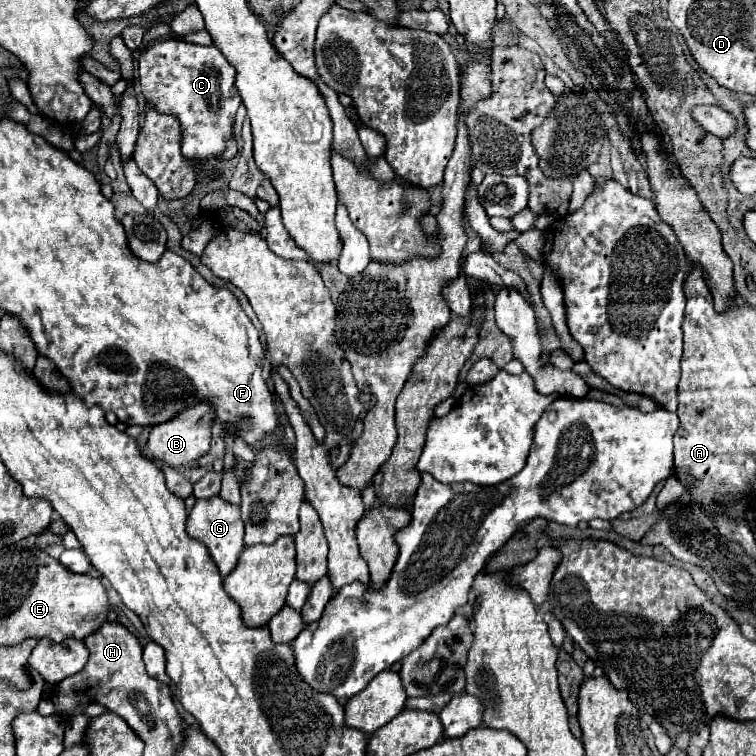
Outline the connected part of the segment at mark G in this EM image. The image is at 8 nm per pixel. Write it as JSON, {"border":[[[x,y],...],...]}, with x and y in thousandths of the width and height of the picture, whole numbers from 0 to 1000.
{"border":[[[280,657],[280,660],[262,660],[257,673],[249,681],[249,692],[246,692],[246,705],[270,718],[278,737],[283,739],[283,745],[291,753],[291,761],[299,763],[304,755],[310,755],[315,737],[323,726],[323,692],[317,687],[317,673],[294,663],[291,657]]]}

